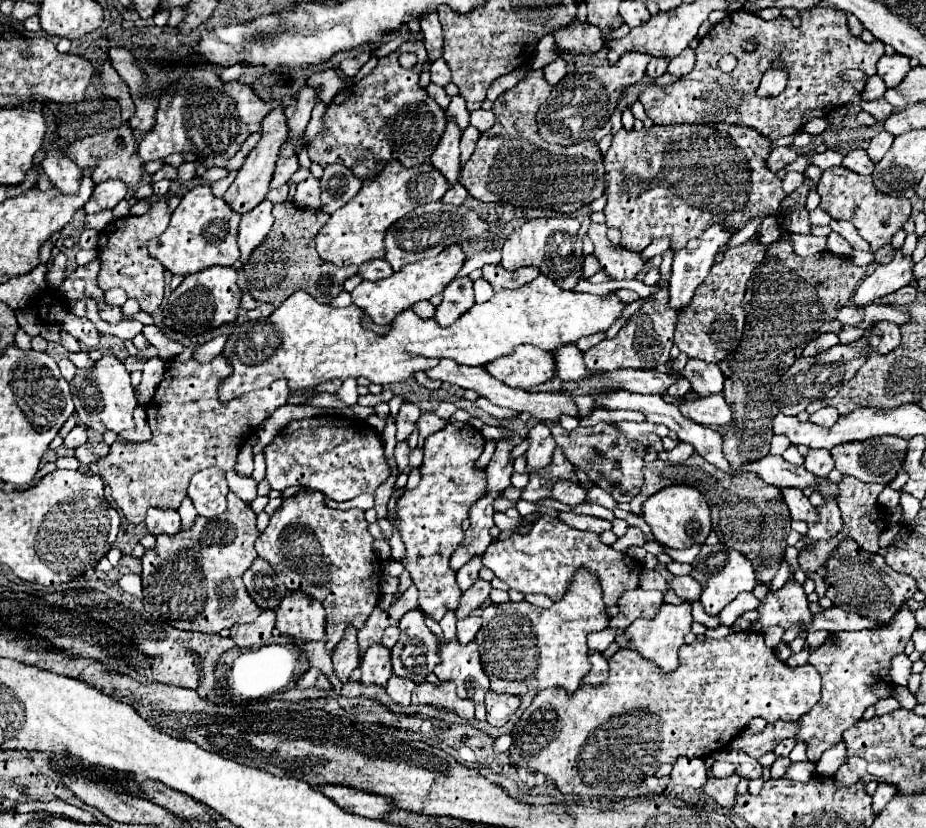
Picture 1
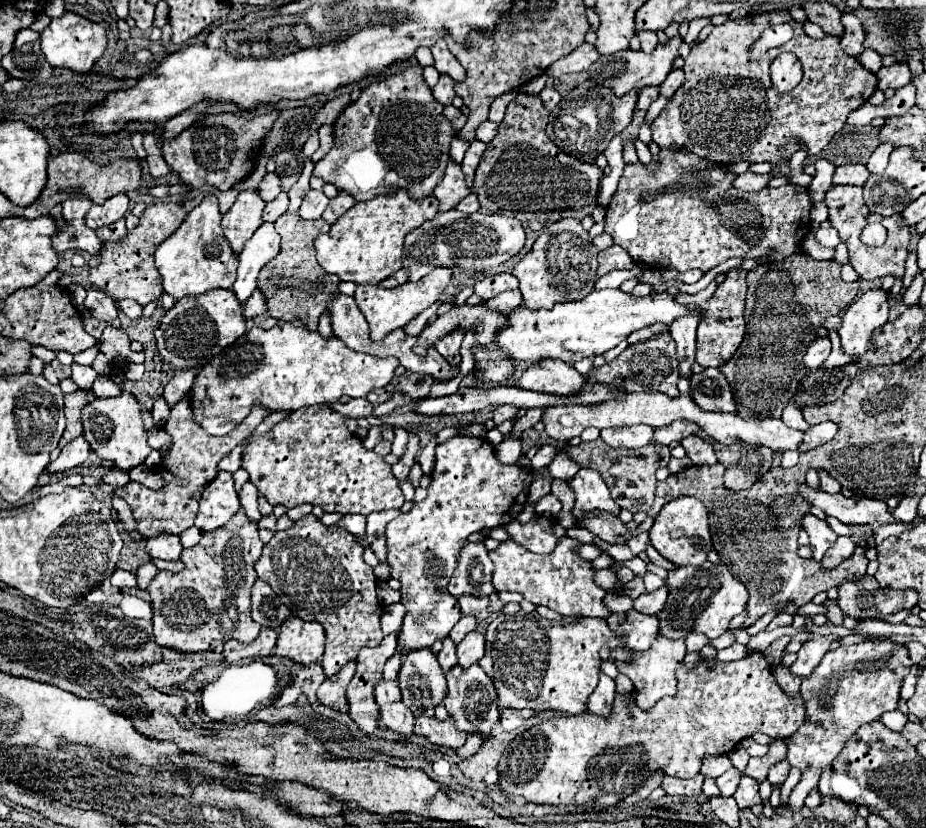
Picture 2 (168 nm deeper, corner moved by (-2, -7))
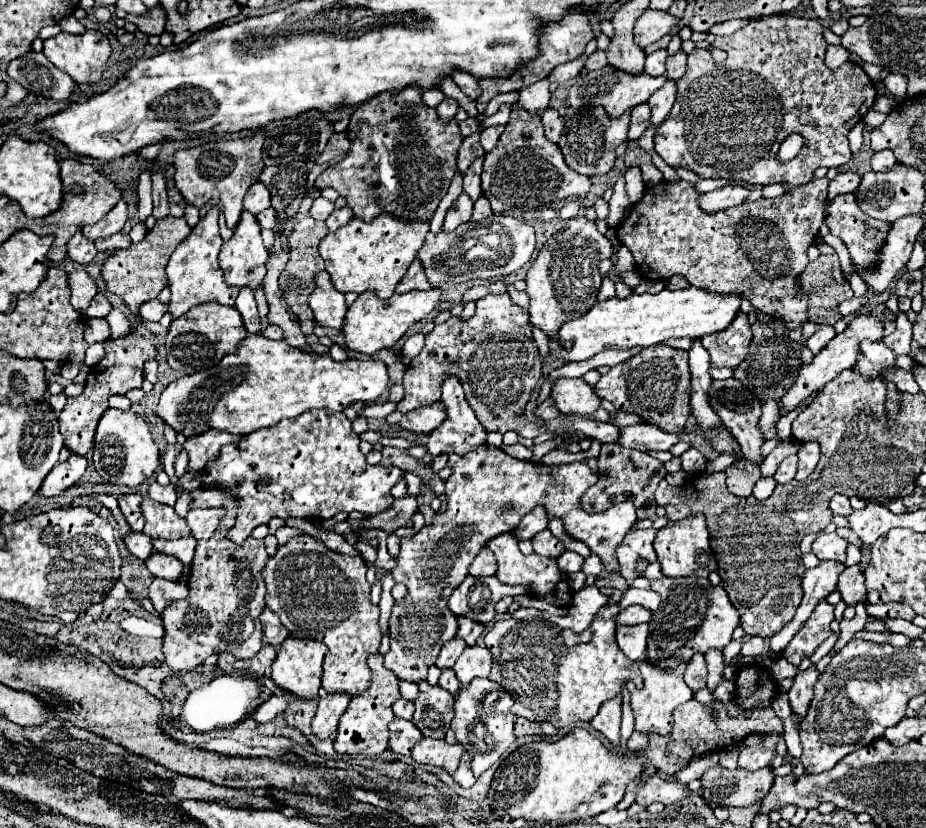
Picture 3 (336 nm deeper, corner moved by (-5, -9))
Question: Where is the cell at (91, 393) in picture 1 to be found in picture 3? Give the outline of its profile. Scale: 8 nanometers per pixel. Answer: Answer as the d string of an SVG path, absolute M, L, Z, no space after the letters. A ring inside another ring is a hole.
M108 409L102 415L98 429L96 429L92 463L104 483L136 487L136 485L144 483L146 479L150 479L160 467L160 455L158 455L158 447L156 447L152 435L150 435L148 423L132 411Z

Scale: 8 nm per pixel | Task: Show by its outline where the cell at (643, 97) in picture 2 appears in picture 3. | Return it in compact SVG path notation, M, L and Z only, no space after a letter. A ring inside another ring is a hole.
M642 103L642 107L634 107L632 119L630 119L630 129L628 129L628 141L640 139L640 135L648 127L648 119L650 119L650 107L646 103Z

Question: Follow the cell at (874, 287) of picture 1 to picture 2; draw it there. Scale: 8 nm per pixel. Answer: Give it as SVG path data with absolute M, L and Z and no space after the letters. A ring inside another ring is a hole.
M873 287L845 311L839 337L847 355L861 355L873 347L873 329L889 319L889 297L889 291Z

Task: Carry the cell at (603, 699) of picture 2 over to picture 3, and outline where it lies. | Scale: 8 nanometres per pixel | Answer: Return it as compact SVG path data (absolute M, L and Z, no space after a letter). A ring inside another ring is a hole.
M612 699L610 703L604 703L598 711L598 715L590 721L590 725L600 731L614 747L620 739L620 715L622 715L622 699Z

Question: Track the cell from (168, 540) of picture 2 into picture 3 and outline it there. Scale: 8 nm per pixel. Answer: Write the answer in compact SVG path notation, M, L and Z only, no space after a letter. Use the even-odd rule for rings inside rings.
M152 553L152 557L146 561L146 567L154 577L174 583L178 583L180 577L184 575L184 565L176 557L164 553Z

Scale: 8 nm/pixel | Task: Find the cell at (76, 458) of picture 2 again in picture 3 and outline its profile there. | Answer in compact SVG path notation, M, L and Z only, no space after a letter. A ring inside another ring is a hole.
M72 455L66 463L58 463L58 467L54 467L54 471L50 471L50 475L44 479L44 483L40 487L40 495L42 497L62 495L66 489L70 489L72 485L78 483L78 479L84 475L84 471L86 471L86 459L80 455Z

